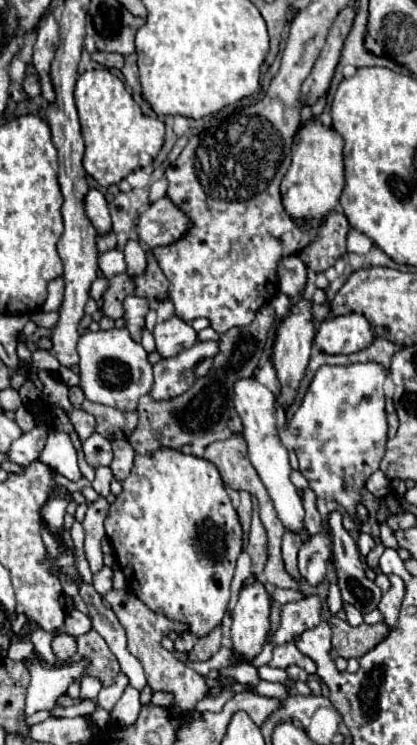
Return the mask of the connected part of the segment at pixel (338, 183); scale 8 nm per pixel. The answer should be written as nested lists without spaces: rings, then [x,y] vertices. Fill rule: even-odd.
[[[311,118],[301,124],[293,140],[293,162],[281,182],[281,196],[287,214],[295,220],[321,220],[327,212],[339,206],[339,196],[345,186],[343,178],[343,138],[331,128]]]

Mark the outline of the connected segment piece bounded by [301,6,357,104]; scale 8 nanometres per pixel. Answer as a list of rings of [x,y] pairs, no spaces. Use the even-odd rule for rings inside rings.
[[[355,6],[343,8],[341,16],[337,16],[337,20],[333,22],[333,28],[329,28],[327,42],[325,42],[311,74],[307,76],[307,80],[301,86],[301,102],[303,104],[313,104],[319,96],[323,96],[327,92],[331,78],[333,78],[333,72],[335,72],[339,58],[341,58],[343,42],[353,26],[355,14],[357,14]]]

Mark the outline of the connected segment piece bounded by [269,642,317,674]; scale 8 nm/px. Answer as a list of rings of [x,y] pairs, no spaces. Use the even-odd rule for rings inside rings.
[[[289,642],[289,644],[281,644],[281,646],[273,648],[273,658],[271,658],[269,666],[273,666],[273,668],[287,668],[287,666],[291,666],[291,664],[301,666],[301,668],[307,670],[309,674],[315,674],[315,670],[317,670],[315,662],[313,662],[309,656],[301,654],[301,652],[295,648],[295,644]]]

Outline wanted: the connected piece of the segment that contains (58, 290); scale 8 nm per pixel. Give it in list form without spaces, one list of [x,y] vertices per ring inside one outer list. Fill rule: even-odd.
[[[61,276],[49,282],[49,296],[47,296],[45,304],[43,304],[43,310],[45,310],[45,312],[55,312],[55,310],[59,310],[61,302],[63,302],[63,286],[65,286],[65,284],[63,284],[63,278],[61,278]]]

